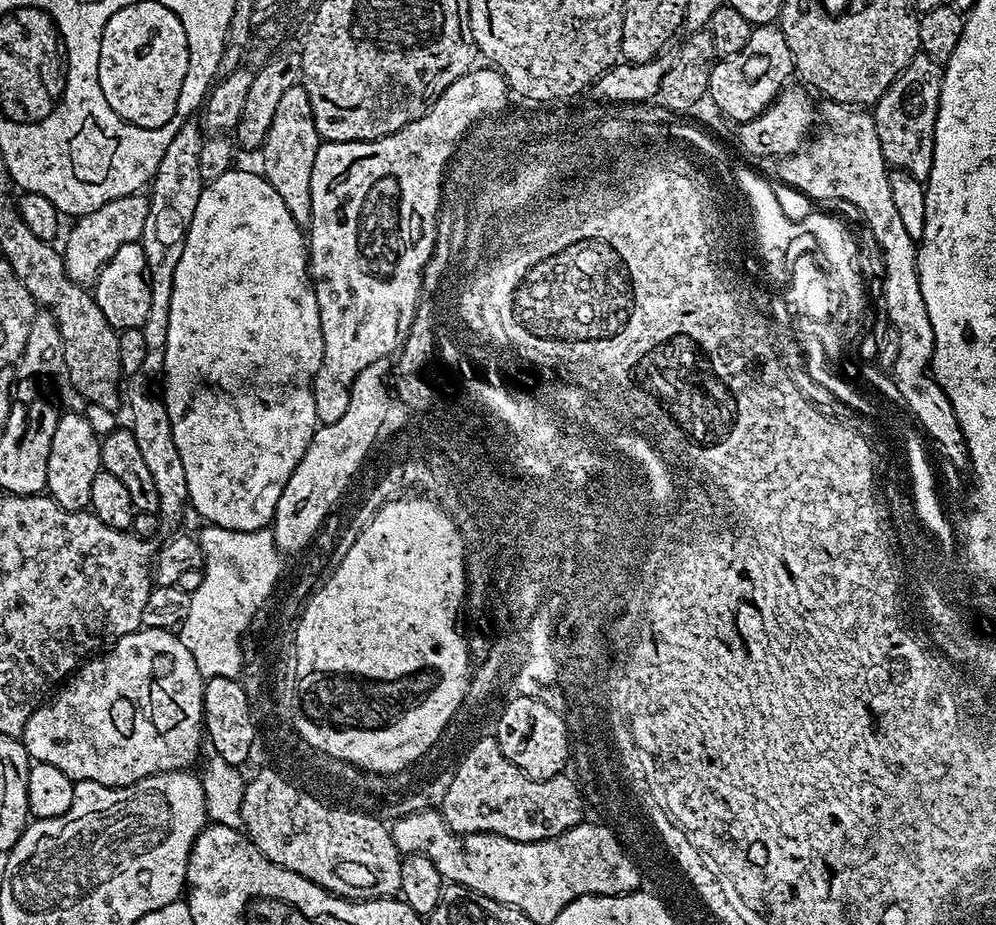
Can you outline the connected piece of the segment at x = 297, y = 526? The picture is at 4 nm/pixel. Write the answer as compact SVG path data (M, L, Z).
M385 364L366 366L358 378L354 378L354 386L350 390L350 406L346 406L346 414L338 418L338 422L320 424L312 436L306 454L298 462L294 474L290 474L290 482L286 482L286 490L282 490L282 498L278 498L276 513L271 522L271 530L278 546L296 549L308 540L329 510L332 501L339 496L361 456L376 435L376 429L384 419L385 405L388 404L384 390Z

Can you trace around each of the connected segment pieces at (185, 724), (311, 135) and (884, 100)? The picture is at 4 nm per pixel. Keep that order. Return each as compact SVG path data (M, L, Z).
M141 627L139 632L131 632L117 640L115 644L107 649L106 654L100 654L95 658L89 659L75 673L74 678L69 679L55 693L55 696L57 695L56 700L49 699L36 708L34 714L30 714L22 737L24 749L27 750L29 757L35 763L58 766L58 770L62 770L62 774L66 774L74 782L77 780L89 780L111 788L125 788L131 784L138 783L140 780L145 780L147 776L157 776L160 772L178 772L191 769L193 767L192 763L196 760L196 755L198 760L202 752L205 683L205 678L201 676L198 666L195 665L194 658L190 656L190 651L186 650L186 647L180 641L179 635L173 634L166 629Z
M303 83L290 86L290 90L286 90L286 94L282 94L278 101L274 122L270 122L270 130L264 139L262 175L270 182L270 186L274 186L274 190L278 190L286 210L290 210L294 222L302 230L307 229L312 222L310 174L314 174L314 157L321 143L314 110L310 106L310 94L304 89Z
M918 54L874 105L872 117L878 130L884 163L895 171L927 181L934 162L934 122L938 118L938 102L942 90L942 68L929 56Z

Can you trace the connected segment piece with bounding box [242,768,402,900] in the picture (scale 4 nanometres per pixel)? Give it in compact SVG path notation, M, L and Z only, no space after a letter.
M264 768L245 786L242 828L254 846L270 862L294 870L294 874L302 874L302 878L346 900L395 897L402 886L402 854L389 825L366 812L349 815L328 811L315 800L293 791L284 780L279 780L279 774L276 768Z

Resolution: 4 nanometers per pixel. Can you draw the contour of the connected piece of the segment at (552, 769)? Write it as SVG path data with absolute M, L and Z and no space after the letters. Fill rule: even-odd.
M519 694L513 697L508 705L499 709L500 721L498 718L494 724L494 738L502 754L535 780L549 780L561 775L565 771L564 763L568 764L570 760L569 732L564 719L540 700Z

